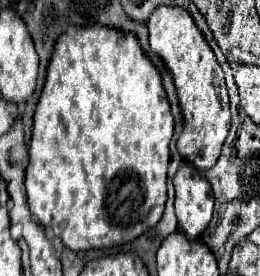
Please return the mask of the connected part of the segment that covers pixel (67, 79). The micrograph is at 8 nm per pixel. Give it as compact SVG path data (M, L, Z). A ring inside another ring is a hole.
M70 26L60 40L56 42L52 60L48 64L46 84L42 88L42 96L38 100L36 112L34 112L34 126L32 126L32 142L28 148L30 164L26 168L26 190L28 190L28 204L30 212L38 218L38 222L44 228L52 228L56 236L62 238L64 246L80 252L80 250L92 250L92 248L108 248L124 242L136 240L142 232L156 226L156 222L162 218L164 204L166 204L166 170L170 162L170 150L168 142L172 138L174 120L170 114L170 104L160 80L158 70L152 66L152 62L142 52L138 38L134 34L124 34L116 28L108 26Z

